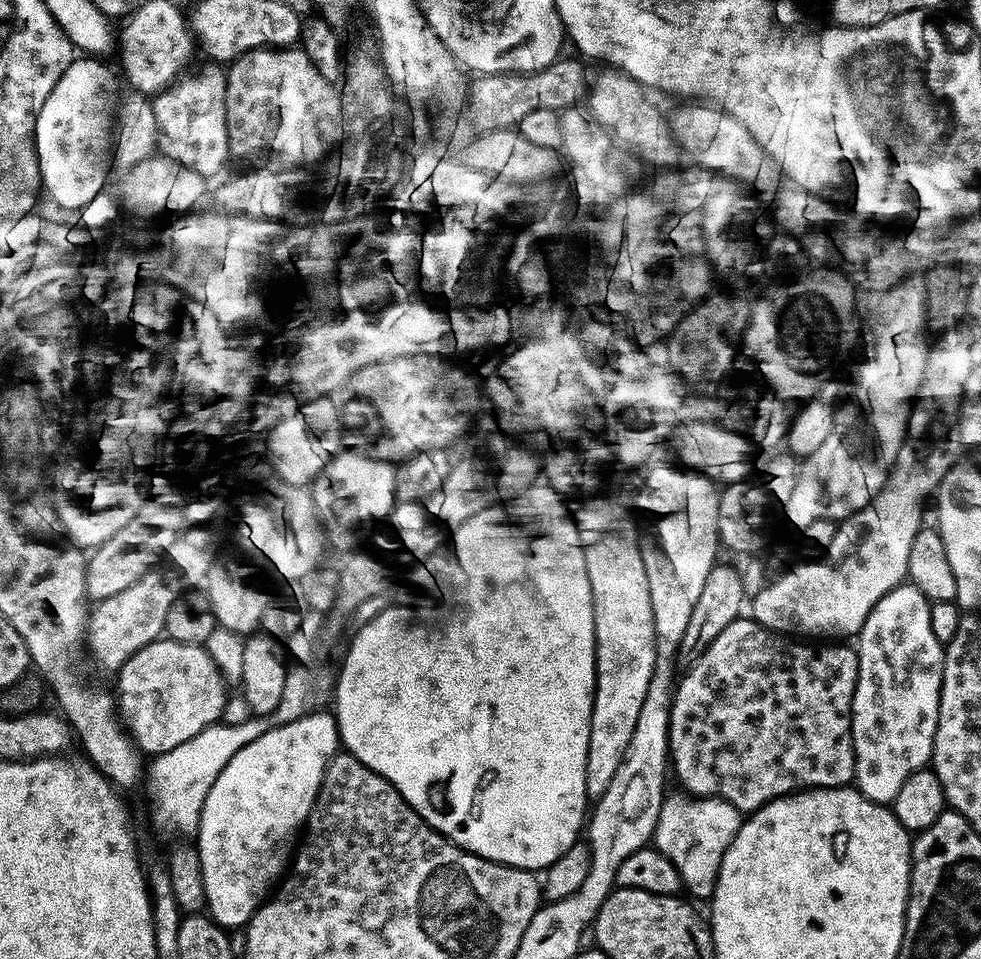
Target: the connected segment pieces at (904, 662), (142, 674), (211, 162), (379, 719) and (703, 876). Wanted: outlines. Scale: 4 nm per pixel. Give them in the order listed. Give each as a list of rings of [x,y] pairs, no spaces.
[[[905,582],[899,584],[894,590],[887,592],[878,602],[878,606],[874,606],[874,610],[870,610],[862,630],[858,633],[858,641],[860,640],[860,644],[858,643],[860,665],[858,666],[858,682],[856,683],[854,698],[852,699],[852,745],[854,746],[854,758],[856,759],[854,784],[867,800],[872,800],[875,804],[891,805],[892,799],[898,794],[898,790],[902,790],[902,782],[906,782],[906,778],[910,778],[912,772],[917,772],[919,768],[927,768],[932,763],[934,734],[938,730],[945,645],[940,644],[938,638],[934,638],[934,629],[930,626],[931,609],[932,604],[930,601],[911,582]]]
[[[167,638],[142,646],[142,650],[138,650],[138,654],[131,656],[115,673],[114,680],[118,719],[127,728],[136,747],[152,758],[174,750],[174,746],[182,746],[182,742],[190,742],[194,734],[217,723],[230,695],[229,685],[204,644],[187,644]]]
[[[207,63],[201,68],[193,67],[177,76],[172,85],[162,92],[155,93],[151,101],[154,106],[156,147],[159,155],[169,156],[190,170],[213,178],[221,175],[219,172],[223,170],[224,163],[230,160],[226,130],[228,78],[225,69],[219,63]]]
[[[540,482],[528,488],[515,500],[509,500],[503,506],[493,506],[474,514],[474,518],[466,518],[462,526],[453,532],[450,543],[446,550],[435,552],[428,560],[422,560],[415,568],[407,573],[408,589],[404,592],[404,600],[397,604],[385,603],[384,609],[373,618],[365,620],[359,625],[356,637],[352,640],[352,645],[348,648],[348,653],[344,656],[344,665],[340,668],[340,677],[337,675],[334,680],[334,700],[336,696],[336,727],[340,730],[340,743],[358,762],[362,762],[374,774],[386,778],[402,794],[402,798],[417,812],[425,822],[430,825],[435,832],[440,832],[448,837],[452,843],[460,848],[465,848],[467,852],[472,852],[476,856],[481,856],[487,860],[493,860],[499,864],[509,864],[515,868],[526,868],[529,870],[543,870],[551,866],[566,850],[570,850],[572,844],[577,843],[579,834],[586,824],[586,809],[590,801],[586,790],[586,754],[588,753],[588,743],[590,742],[590,722],[592,721],[592,707],[596,697],[596,623],[594,622],[594,606],[592,605],[592,595],[590,594],[590,578],[586,574],[586,558],[582,554],[582,542],[578,538],[578,530],[573,513],[568,512],[569,505],[565,497],[559,496],[553,488]]]
[[[683,790],[669,791],[658,814],[654,846],[678,870],[681,885],[688,888],[687,895],[711,897],[716,889],[716,875],[724,852],[730,846],[734,834],[738,834],[742,814],[730,802],[718,800],[715,796],[697,798]]]

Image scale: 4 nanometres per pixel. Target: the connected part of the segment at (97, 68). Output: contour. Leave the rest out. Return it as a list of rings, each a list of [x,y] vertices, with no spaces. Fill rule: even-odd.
[[[76,58],[72,65],[58,78],[50,98],[42,102],[42,110],[36,123],[36,153],[40,163],[40,182],[43,191],[60,208],[69,208],[72,214],[93,201],[94,196],[105,191],[108,180],[108,163],[114,160],[114,117],[118,111],[116,84],[108,80],[110,69],[100,58]]]

